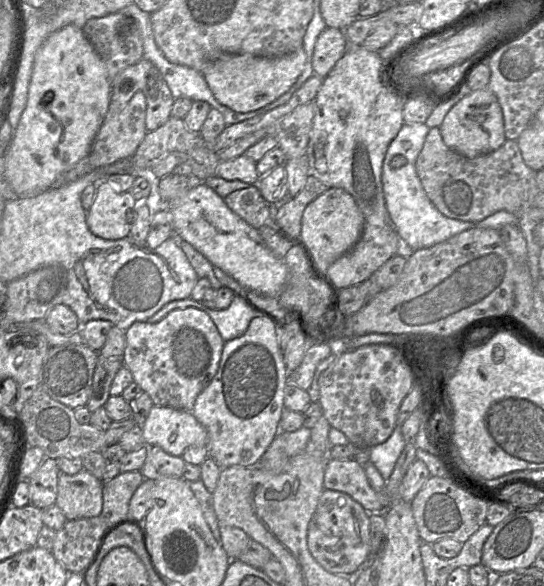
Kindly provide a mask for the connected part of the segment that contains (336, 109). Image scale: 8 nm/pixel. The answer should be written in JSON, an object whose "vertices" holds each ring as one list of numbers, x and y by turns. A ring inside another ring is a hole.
{"vertices":[[348,47,348,50,336,62,329,74,323,78,321,87,314,99,315,112,306,148,309,175,330,188,342,188,348,192,363,213,365,221,374,226,391,224,382,188,382,165,390,143,404,124,404,101,381,81,383,66,384,61,378,51],[317,143,323,144,324,156,322,158,316,158,314,155,314,147]]}

